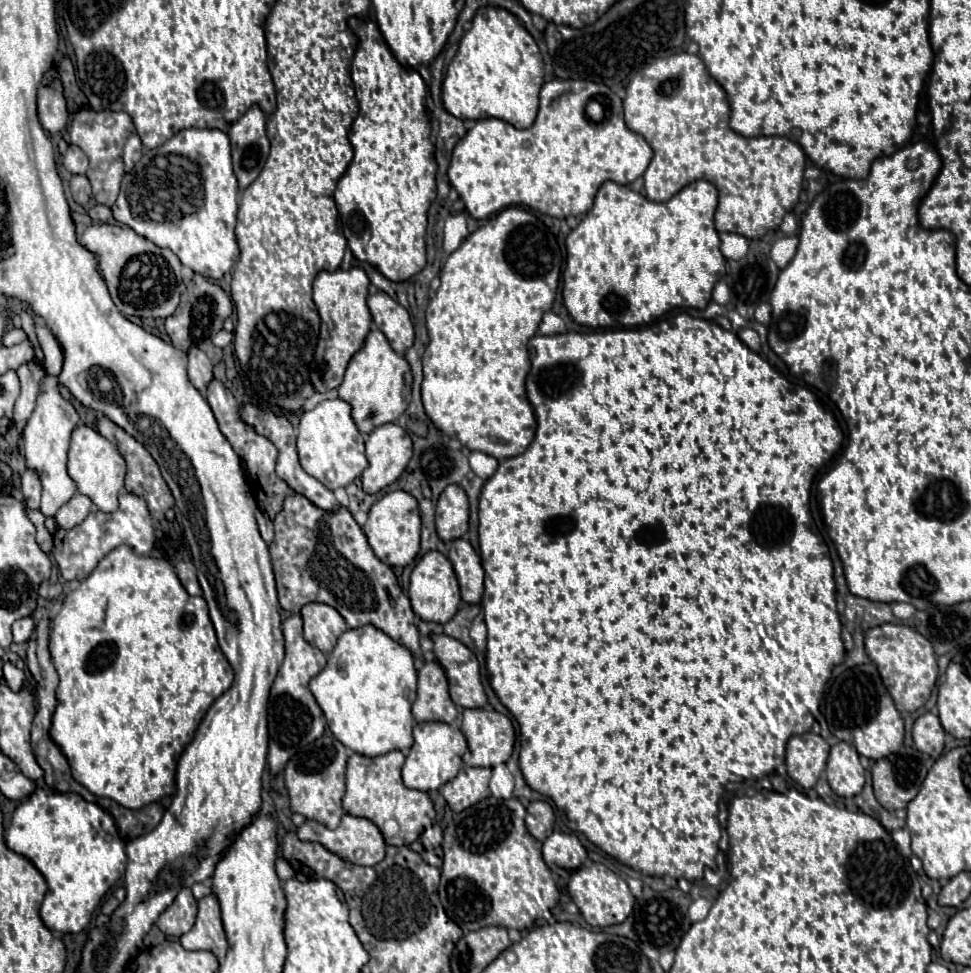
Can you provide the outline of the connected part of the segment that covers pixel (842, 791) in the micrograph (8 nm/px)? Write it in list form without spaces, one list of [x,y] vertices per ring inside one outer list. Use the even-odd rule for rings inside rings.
[[[840,741],[830,749],[826,775],[832,791],[840,797],[854,797],[864,787],[864,767],[854,745]]]

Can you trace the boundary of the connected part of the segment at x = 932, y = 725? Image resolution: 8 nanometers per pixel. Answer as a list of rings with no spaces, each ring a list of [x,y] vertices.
[[[934,713],[920,715],[914,723],[912,737],[914,737],[918,751],[924,751],[926,755],[930,755],[934,759],[938,759],[942,755],[946,731],[944,731],[938,715],[934,715]]]

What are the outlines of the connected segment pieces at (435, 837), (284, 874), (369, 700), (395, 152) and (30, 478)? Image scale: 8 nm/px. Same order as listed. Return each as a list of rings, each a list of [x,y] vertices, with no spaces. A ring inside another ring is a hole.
[[[433,824],[433,826],[425,830],[419,838],[425,850],[434,850],[441,844],[442,840],[443,829],[438,824]]]
[[[278,858],[276,860],[275,868],[278,877],[282,881],[285,881],[295,876],[294,869],[292,869],[291,865],[284,858]]]
[[[364,625],[358,629],[348,629],[338,637],[336,647],[328,653],[326,667],[310,681],[310,691],[314,693],[318,705],[324,711],[330,731],[334,737],[344,743],[348,749],[360,755],[376,757],[388,751],[400,749],[408,753],[414,739],[412,739],[412,703],[416,699],[416,667],[414,655],[390,639],[382,629],[374,625]]]
[[[350,19],[350,23],[360,39],[352,61],[352,81],[360,113],[348,131],[348,139],[354,147],[354,159],[338,181],[334,201],[338,205],[342,231],[348,239],[352,255],[358,261],[374,265],[380,275],[394,283],[408,281],[426,267],[426,217],[436,197],[436,161],[432,157],[430,119],[426,113],[426,85],[418,71],[410,71],[396,61],[372,19]]]
[[[26,469],[22,475],[22,493],[26,497],[28,507],[38,509],[40,507],[40,497],[42,497],[42,483],[40,475],[34,469]]]

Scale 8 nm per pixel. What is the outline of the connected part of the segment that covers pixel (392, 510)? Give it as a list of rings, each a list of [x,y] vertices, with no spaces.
[[[392,491],[372,505],[368,513],[368,521],[362,529],[368,537],[374,555],[382,563],[390,567],[406,567],[416,559],[420,551],[420,527],[422,523],[420,523],[420,509],[416,499],[406,491]]]

